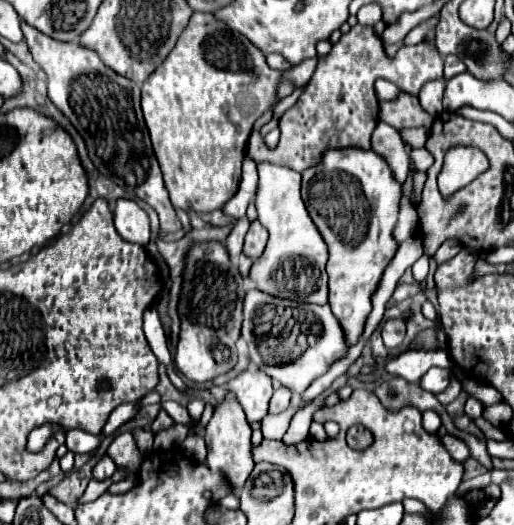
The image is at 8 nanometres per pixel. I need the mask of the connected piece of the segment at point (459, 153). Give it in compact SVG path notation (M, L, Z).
M453 146L453 148L449 148L449 152L445 154L443 170L439 174L439 190L441 190L441 194L449 196L449 194L457 192L461 186L467 186L471 180L475 180L487 168L489 168L489 162L487 162L485 154L481 150L477 150L475 146Z

